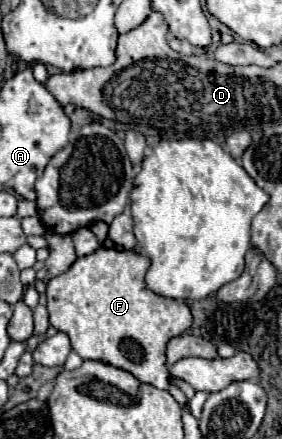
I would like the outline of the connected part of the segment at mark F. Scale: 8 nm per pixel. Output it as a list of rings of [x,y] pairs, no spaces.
[[[97,249],[93,255],[79,257],[73,267],[47,283],[49,321],[57,331],[65,331],[71,347],[87,361],[101,361],[133,373],[143,383],[169,391],[175,401],[187,409],[189,399],[169,381],[165,365],[165,345],[169,339],[185,333],[191,323],[191,311],[185,303],[155,295],[145,285],[149,257],[135,251]]]

